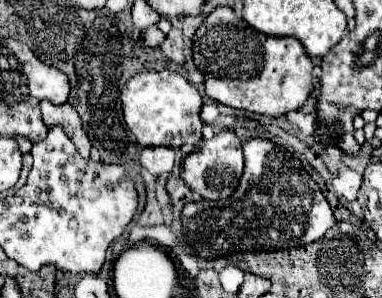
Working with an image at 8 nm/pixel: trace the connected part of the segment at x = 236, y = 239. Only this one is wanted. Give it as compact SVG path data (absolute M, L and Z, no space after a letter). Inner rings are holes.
M253 138L243 144L243 154L245 170L231 198L183 206L183 240L193 254L213 260L233 252L295 248L323 238L337 224L319 184L309 174L297 174L305 170L287 150L269 140Z

